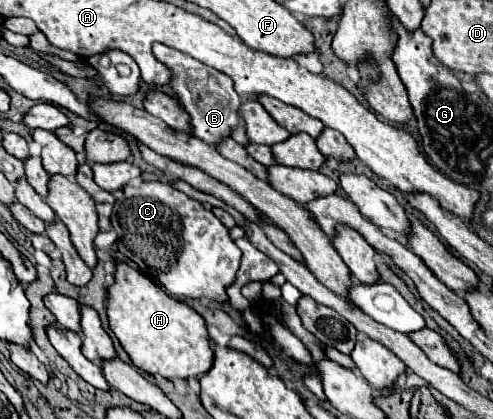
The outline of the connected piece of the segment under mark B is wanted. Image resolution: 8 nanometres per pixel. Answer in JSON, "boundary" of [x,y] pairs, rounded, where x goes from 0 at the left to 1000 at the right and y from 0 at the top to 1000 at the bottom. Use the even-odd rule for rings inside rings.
{"boundary":[[[312,103],[308,117],[312,117],[316,141],[349,169],[345,208],[357,222],[373,265],[385,274],[389,317],[430,351],[438,351],[442,341],[462,332],[471,322],[471,313],[483,298],[491,298],[491,284],[487,284],[491,236],[487,236],[487,227],[479,227],[471,189],[462,179],[454,179],[450,169],[438,169],[398,141],[385,141],[385,131],[373,131],[357,117],[345,117],[329,103]]]}

